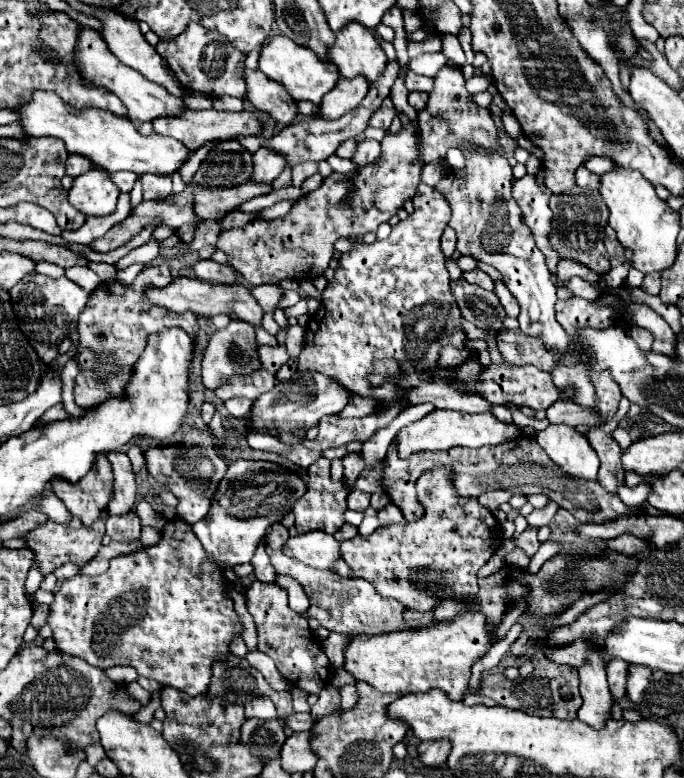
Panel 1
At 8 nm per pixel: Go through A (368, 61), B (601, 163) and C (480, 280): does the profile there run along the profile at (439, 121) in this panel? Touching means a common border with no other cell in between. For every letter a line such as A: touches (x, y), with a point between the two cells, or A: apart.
A: apart
B: apart
C: apart

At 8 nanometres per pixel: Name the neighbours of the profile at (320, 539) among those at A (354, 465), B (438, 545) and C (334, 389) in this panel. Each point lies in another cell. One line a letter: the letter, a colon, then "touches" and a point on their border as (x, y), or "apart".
A: apart
B: touches (339, 550)
C: apart

